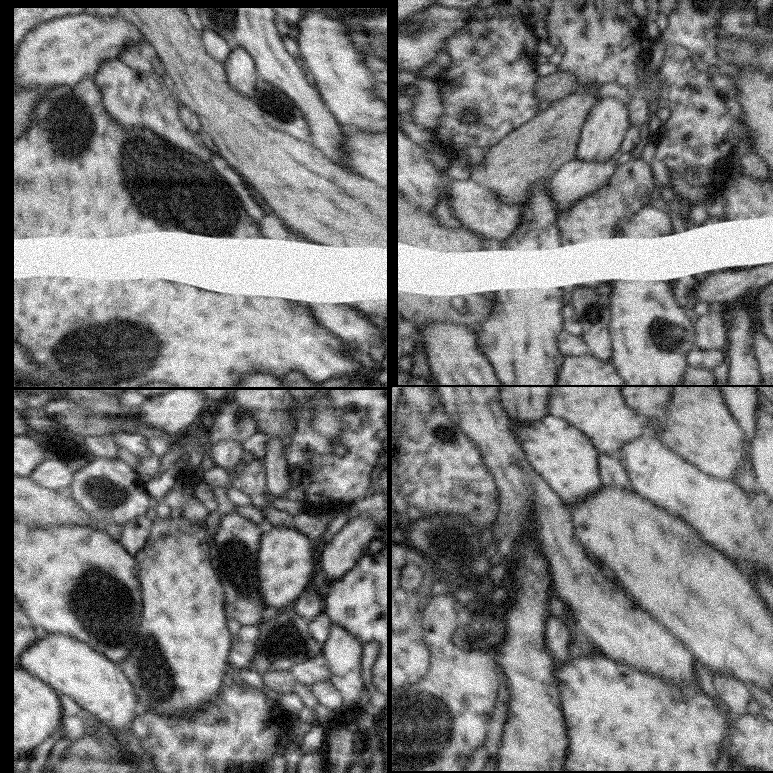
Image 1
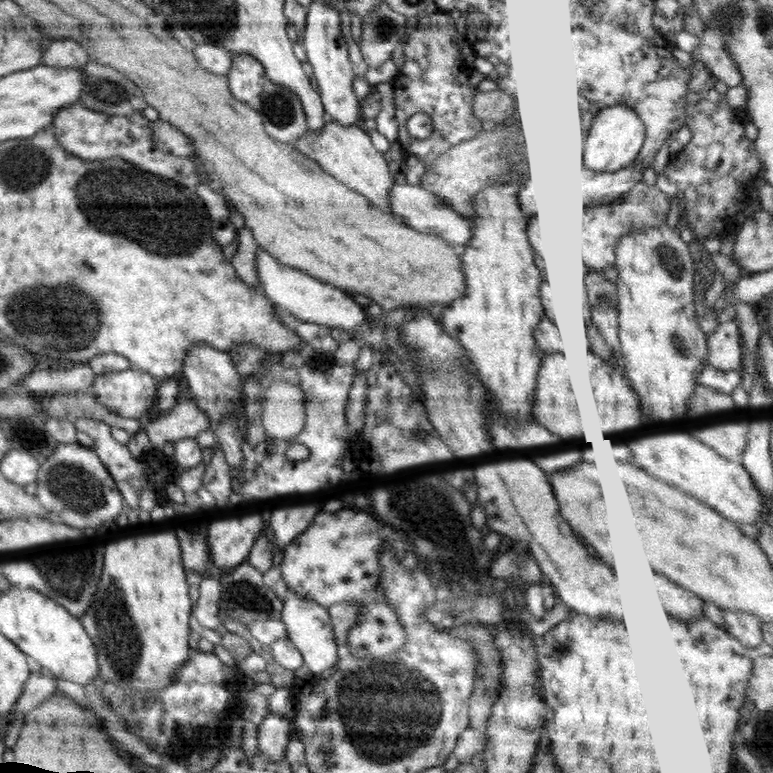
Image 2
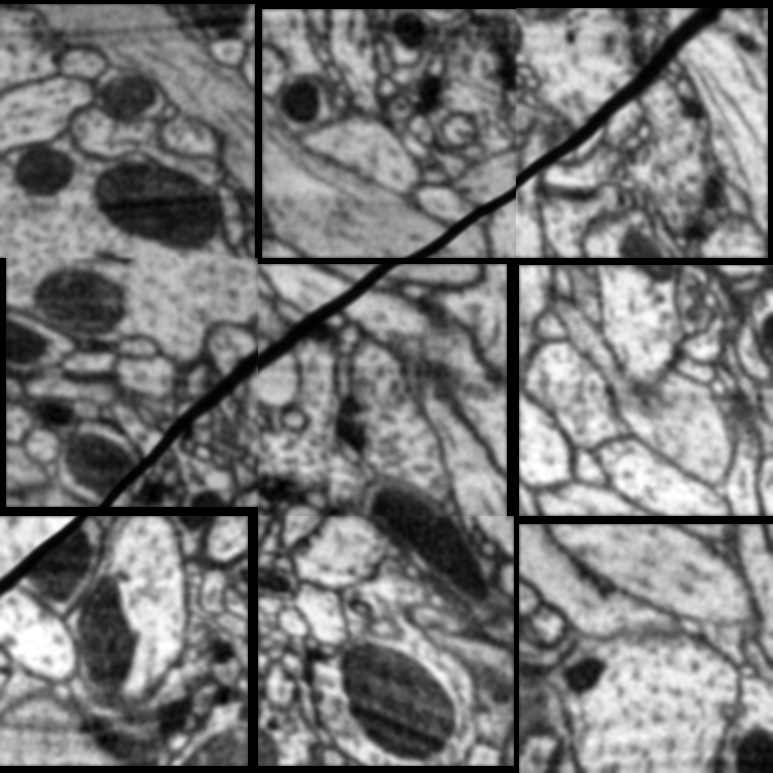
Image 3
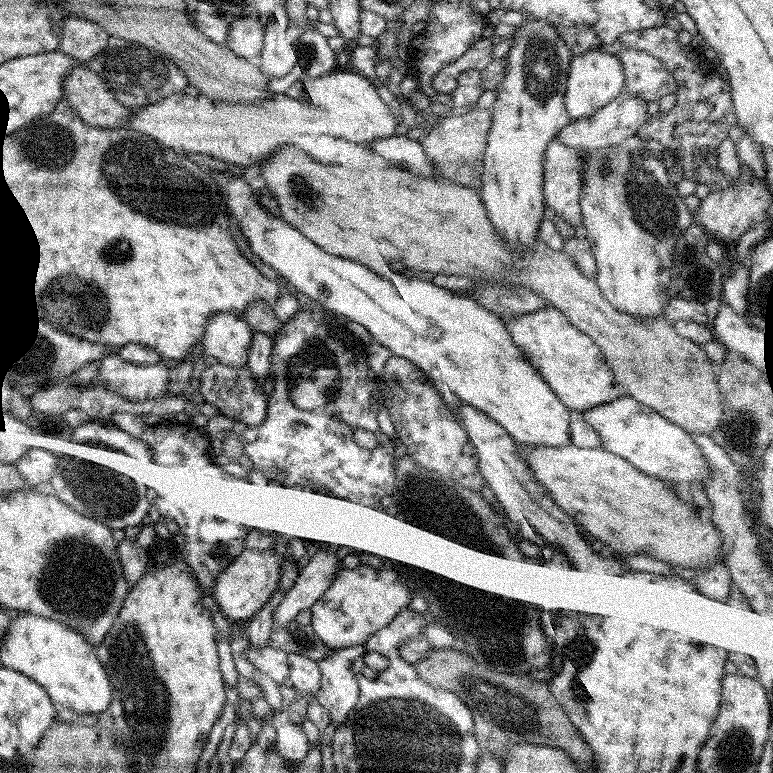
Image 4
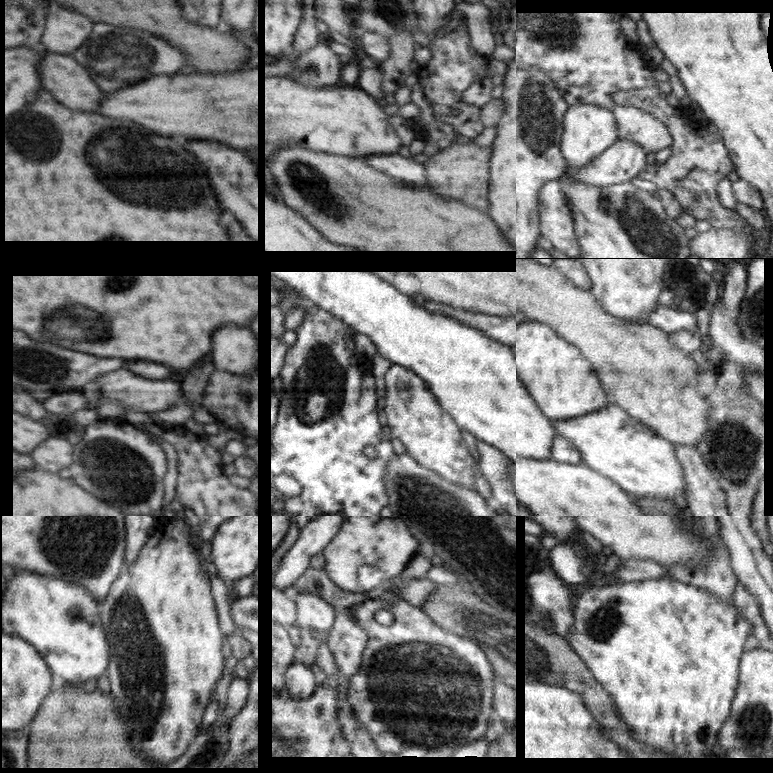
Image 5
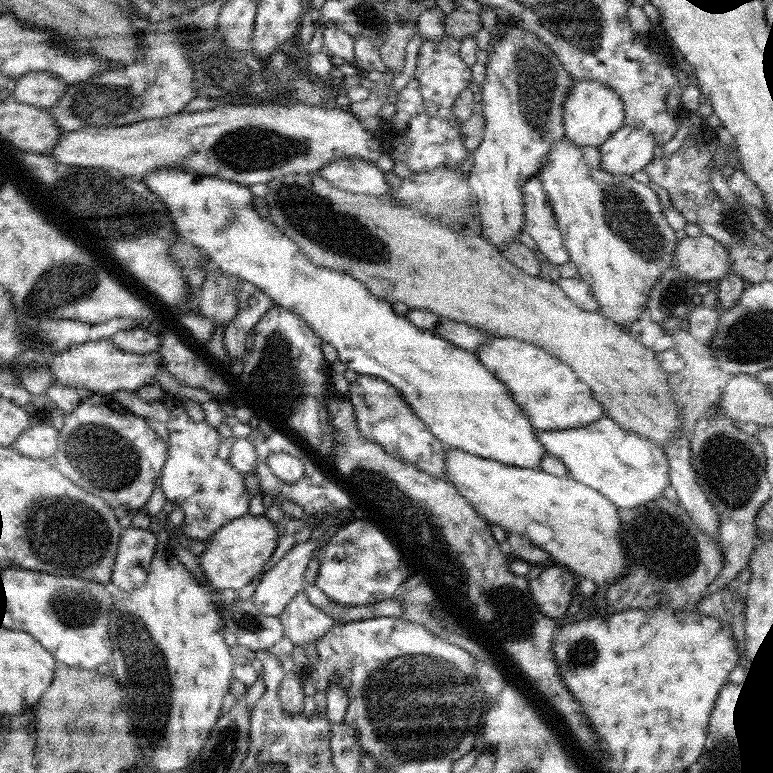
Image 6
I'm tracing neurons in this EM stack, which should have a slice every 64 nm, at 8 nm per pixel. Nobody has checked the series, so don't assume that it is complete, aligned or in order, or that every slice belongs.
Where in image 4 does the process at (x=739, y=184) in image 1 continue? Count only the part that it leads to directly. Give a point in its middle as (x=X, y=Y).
(x=729, y=215)

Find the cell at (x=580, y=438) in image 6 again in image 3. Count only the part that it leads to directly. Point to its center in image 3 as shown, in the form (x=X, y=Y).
(x=640, y=474)

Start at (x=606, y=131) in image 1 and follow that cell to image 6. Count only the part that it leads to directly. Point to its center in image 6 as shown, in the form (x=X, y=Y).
(x=593, y=113)

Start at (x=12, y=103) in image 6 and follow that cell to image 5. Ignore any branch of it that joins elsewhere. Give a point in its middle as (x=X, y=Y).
(x=68, y=82)

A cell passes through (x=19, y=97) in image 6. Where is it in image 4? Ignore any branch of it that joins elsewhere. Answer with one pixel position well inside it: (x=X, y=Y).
(x=81, y=40)

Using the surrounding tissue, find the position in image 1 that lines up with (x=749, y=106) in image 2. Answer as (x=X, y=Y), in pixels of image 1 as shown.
(x=725, y=83)

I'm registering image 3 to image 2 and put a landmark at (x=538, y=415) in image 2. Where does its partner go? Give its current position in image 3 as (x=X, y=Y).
(x=532, y=393)

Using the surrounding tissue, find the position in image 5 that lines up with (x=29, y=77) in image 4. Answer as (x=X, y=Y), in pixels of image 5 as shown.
(x=13, y=67)

